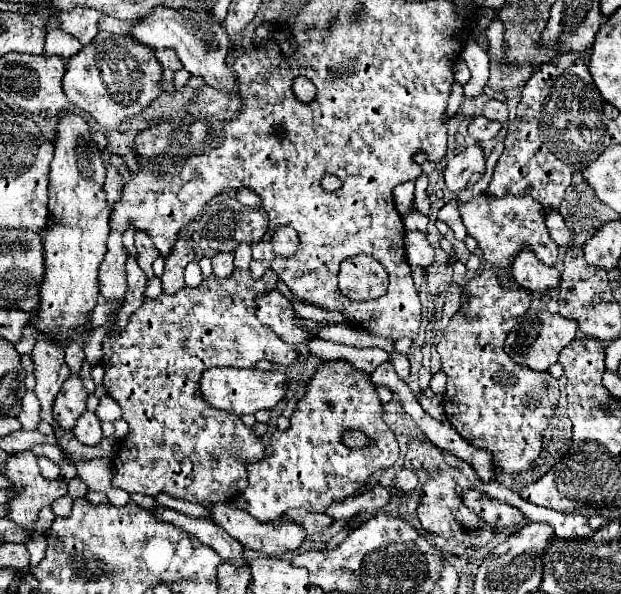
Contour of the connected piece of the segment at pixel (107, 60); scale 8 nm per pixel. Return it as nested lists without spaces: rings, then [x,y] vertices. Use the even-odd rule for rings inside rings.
[[[98,32],[88,46],[66,60],[62,86],[74,106],[88,112],[100,126],[114,128],[126,118],[140,114],[154,98],[160,96],[158,82],[162,82],[162,78],[162,66],[154,58],[154,50],[150,46],[110,32]]]

